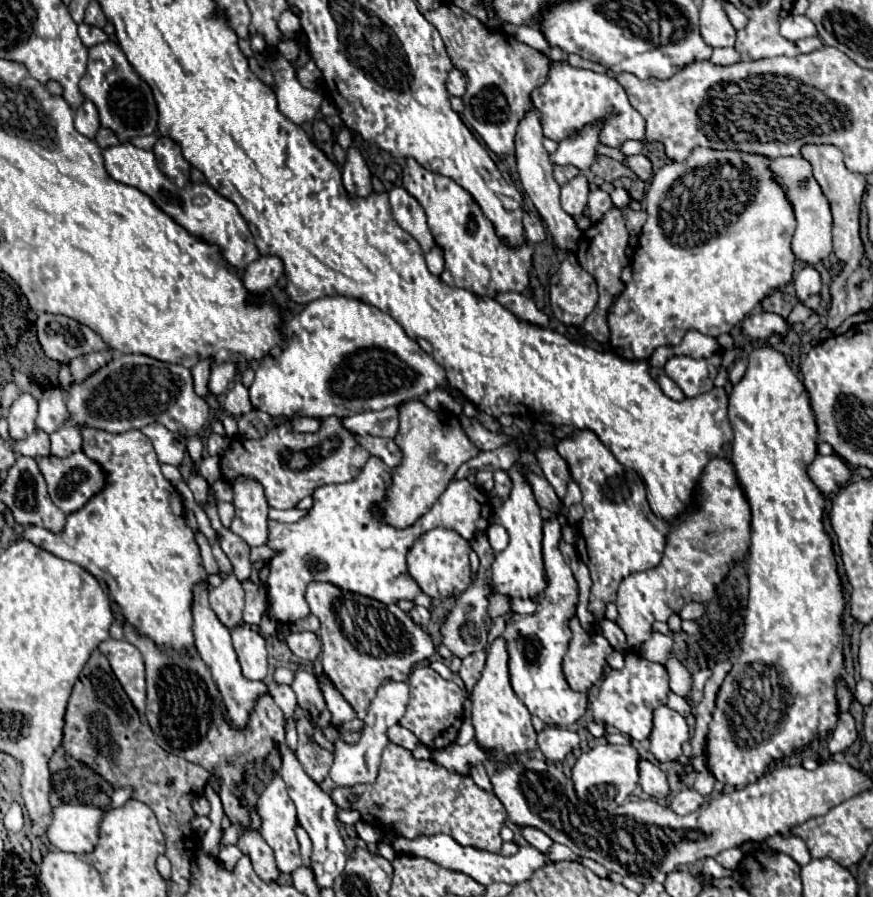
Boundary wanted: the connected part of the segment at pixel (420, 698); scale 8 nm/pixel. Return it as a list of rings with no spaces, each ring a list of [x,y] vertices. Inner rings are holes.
[[[428,665],[414,667],[408,677],[408,685],[410,685],[410,703],[404,717],[400,719],[400,725],[412,731],[418,737],[418,741],[428,749],[436,751],[452,745],[458,737],[464,719],[464,701],[466,701],[464,691],[454,681],[442,679]]]

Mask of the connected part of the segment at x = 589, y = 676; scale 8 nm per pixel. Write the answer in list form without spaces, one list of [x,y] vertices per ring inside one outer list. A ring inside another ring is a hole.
[[[576,615],[568,624],[572,631],[572,641],[562,661],[562,671],[574,691],[586,693],[600,679],[612,647],[600,633],[584,631]]]

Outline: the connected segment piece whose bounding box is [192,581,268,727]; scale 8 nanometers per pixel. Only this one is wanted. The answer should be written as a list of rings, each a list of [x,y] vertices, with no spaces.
[[[202,581],[198,585],[194,585],[194,599],[192,599],[192,615],[194,615],[194,637],[196,637],[196,649],[198,649],[198,655],[210,665],[212,669],[212,677],[222,693],[222,699],[226,703],[226,709],[228,709],[228,719],[232,721],[234,727],[244,727],[246,725],[246,719],[250,715],[250,709],[254,705],[254,701],[264,695],[268,691],[266,683],[262,681],[250,681],[242,675],[240,671],[240,663],[236,659],[236,653],[234,653],[234,647],[232,647],[232,637],[230,637],[230,631],[218,621],[218,617],[214,615],[214,611],[210,609],[208,605],[208,583]]]

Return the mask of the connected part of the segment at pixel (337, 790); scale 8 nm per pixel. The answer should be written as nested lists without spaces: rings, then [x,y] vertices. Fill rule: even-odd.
[[[388,743],[382,753],[380,771],[374,783],[354,787],[334,787],[332,801],[340,809],[354,809],[372,827],[390,827],[398,837],[416,839],[422,835],[450,835],[464,847],[476,847],[498,853],[502,847],[500,829],[506,819],[502,803],[492,791],[480,789],[470,775],[448,771],[434,759],[416,759],[412,751]],[[352,797],[356,797],[352,801]]]

